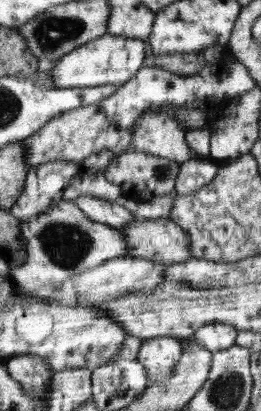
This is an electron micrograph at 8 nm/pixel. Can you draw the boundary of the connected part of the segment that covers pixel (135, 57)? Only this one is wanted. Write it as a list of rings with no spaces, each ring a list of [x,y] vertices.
[[[109,33],[71,50],[63,58],[44,66],[50,70],[54,78],[54,87],[59,89],[86,88],[104,85],[123,85],[129,82],[144,66],[147,55],[147,40],[129,39],[123,35]]]

